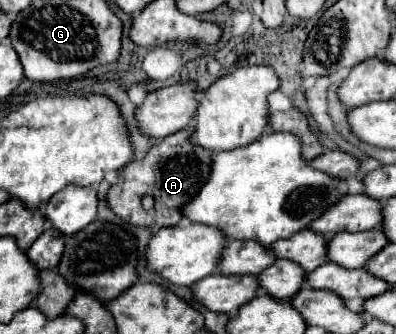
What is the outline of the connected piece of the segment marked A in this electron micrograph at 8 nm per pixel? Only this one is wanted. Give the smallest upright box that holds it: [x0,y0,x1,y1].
[107,126,213,228]

